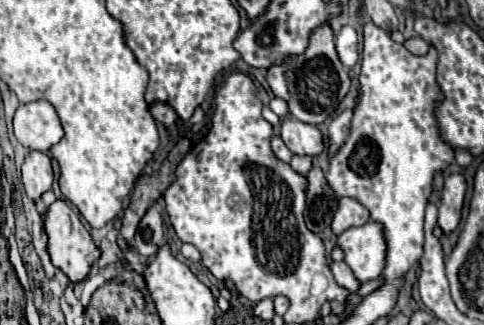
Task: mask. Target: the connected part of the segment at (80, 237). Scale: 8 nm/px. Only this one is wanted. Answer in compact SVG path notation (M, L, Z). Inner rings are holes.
M56 200L44 214L44 232L48 236L48 254L56 268L60 268L70 282L82 282L90 274L94 262L102 256L102 250L94 244L90 232L80 222L76 210L72 210L64 200Z

